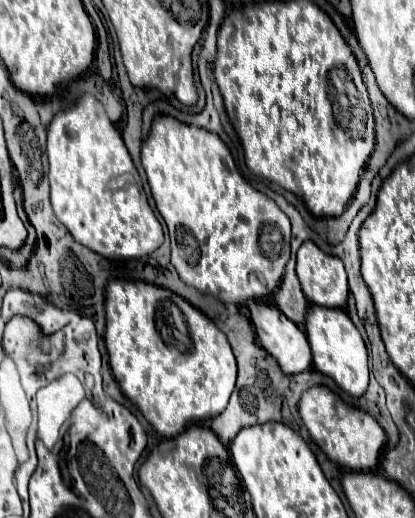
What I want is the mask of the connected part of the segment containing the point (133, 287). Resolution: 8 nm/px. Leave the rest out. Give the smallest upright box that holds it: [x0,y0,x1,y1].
[106,279,236,437]

